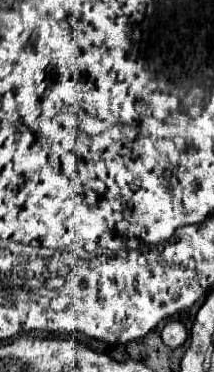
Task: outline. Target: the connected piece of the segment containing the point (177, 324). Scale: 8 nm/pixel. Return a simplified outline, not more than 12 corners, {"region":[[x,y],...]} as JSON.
{"region":[[169,321],[161,337],[165,345],[179,347],[187,339],[181,321]]}

